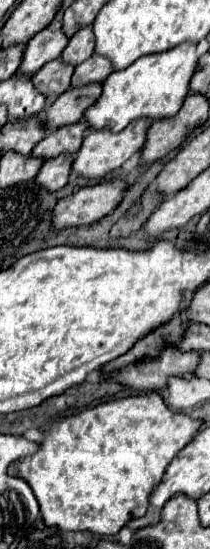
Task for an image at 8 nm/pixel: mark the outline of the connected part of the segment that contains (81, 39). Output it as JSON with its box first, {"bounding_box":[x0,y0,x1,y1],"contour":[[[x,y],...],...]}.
{"bounding_box":[62,25,94,65],"contour":[[[86,25],[84,29],[80,29],[80,31],[70,39],[70,43],[66,45],[66,49],[64,49],[64,53],[62,53],[62,59],[64,59],[66,63],[80,65],[80,63],[86,61],[92,53],[94,53],[94,33],[92,33],[92,25]]]}

